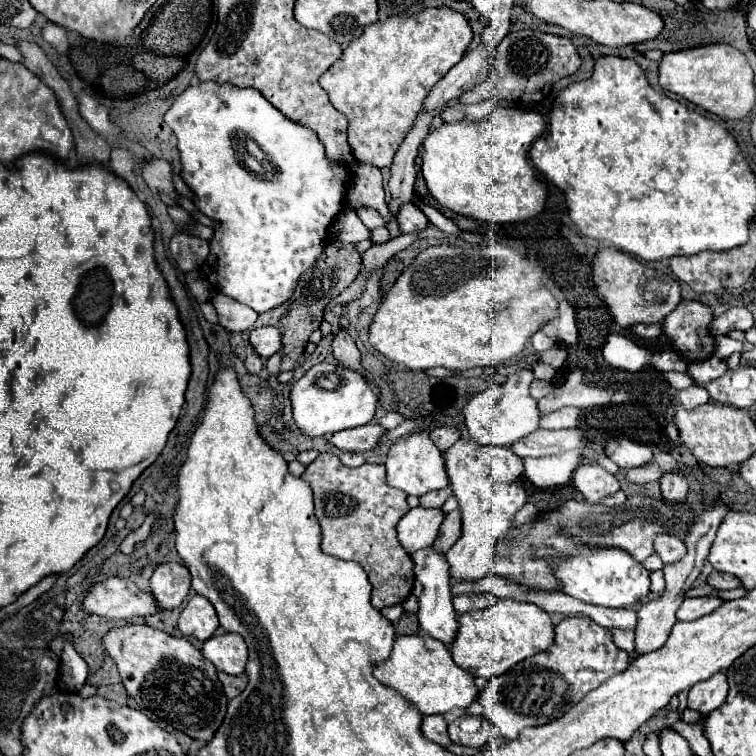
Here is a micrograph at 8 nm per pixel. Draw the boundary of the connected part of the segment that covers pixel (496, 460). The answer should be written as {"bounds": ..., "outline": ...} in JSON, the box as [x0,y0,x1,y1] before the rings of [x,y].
{"bounds":[444,438,526,580],"outline":[[[460,438],[448,452],[444,452],[444,462],[446,462],[446,474],[450,478],[452,494],[458,500],[458,510],[462,514],[462,536],[458,542],[446,552],[446,562],[450,566],[450,578],[454,580],[482,580],[490,570],[492,570],[492,556],[490,550],[494,544],[508,534],[508,528],[512,524],[514,514],[526,504],[526,492],[520,482],[520,474],[524,472],[522,460],[510,450],[502,446],[476,446],[470,438]]]}

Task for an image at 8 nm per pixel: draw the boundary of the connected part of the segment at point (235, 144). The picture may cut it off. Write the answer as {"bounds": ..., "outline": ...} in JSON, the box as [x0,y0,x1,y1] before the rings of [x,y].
{"bounds":[164,82,352,314],"outline":[[[202,82],[198,86],[190,86],[186,88],[170,106],[170,110],[164,116],[166,124],[174,130],[176,138],[178,138],[178,150],[180,150],[180,164],[182,164],[182,180],[188,184],[188,188],[194,194],[194,204],[196,208],[206,214],[208,218],[212,218],[216,222],[214,226],[214,236],[210,240],[210,256],[206,260],[204,266],[204,274],[208,278],[208,282],[212,286],[218,288],[218,292],[232,296],[234,300],[250,306],[252,310],[256,310],[258,314],[264,314],[276,306],[282,306],[282,302],[286,302],[296,288],[298,278],[302,276],[302,272],[306,272],[324,252],[326,244],[328,244],[328,236],[330,236],[330,226],[334,222],[334,218],[340,214],[342,210],[342,200],[346,196],[346,188],[352,180],[352,170],[344,164],[336,164],[330,162],[322,142],[316,138],[314,130],[308,130],[306,126],[300,126],[298,122],[292,122],[290,118],[284,118],[284,114],[280,114],[258,90],[254,88],[236,88],[230,84],[222,84],[218,86],[216,82]]]}

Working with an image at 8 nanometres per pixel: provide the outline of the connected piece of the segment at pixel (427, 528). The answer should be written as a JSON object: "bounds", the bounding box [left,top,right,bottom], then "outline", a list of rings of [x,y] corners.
{"bounds":[396,506,444,554],"outline":[[[422,506],[412,508],[408,516],[404,516],[396,526],[402,548],[408,554],[414,554],[416,550],[432,546],[442,520],[444,520],[444,512],[440,508],[434,510]]]}

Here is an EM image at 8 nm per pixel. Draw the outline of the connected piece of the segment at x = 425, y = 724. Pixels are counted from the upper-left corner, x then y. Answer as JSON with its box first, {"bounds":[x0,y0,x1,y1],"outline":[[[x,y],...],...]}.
{"bounds":[420,714,450,746],"outline":[[[432,714],[432,716],[422,718],[420,730],[428,740],[432,740],[432,742],[436,742],[440,746],[448,746],[450,738],[448,738],[448,732],[446,732],[446,726],[448,724],[440,714]]]}

